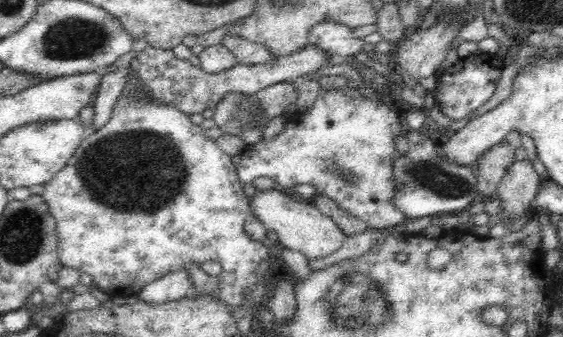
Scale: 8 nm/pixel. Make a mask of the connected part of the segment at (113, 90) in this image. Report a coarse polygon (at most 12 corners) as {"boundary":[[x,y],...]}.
{"boundary":[[128,69],[101,75],[91,104],[102,128],[128,81]]}

